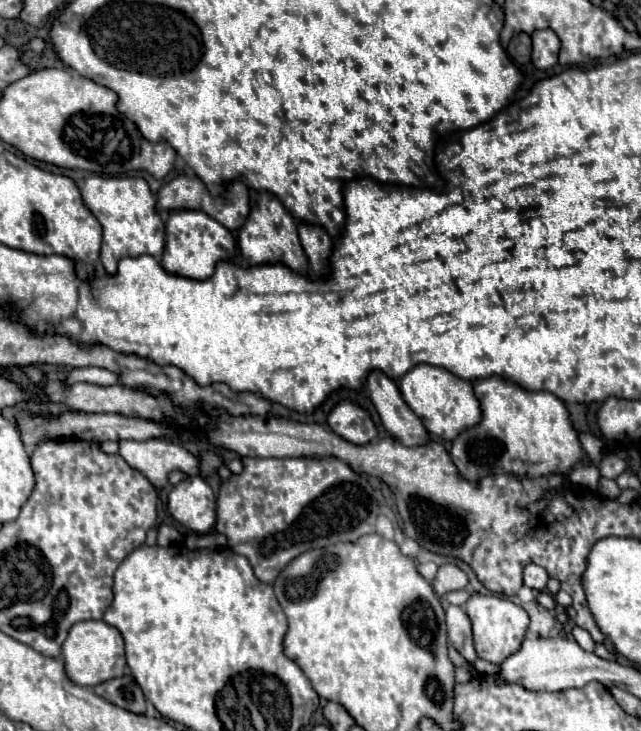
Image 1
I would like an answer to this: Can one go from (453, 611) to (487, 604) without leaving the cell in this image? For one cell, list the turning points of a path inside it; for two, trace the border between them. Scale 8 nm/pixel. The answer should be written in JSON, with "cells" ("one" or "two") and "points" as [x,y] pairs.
{"cells":"two","points":[[464,607],[471,621],[473,644],[474,649],[477,653],[477,658]]}

